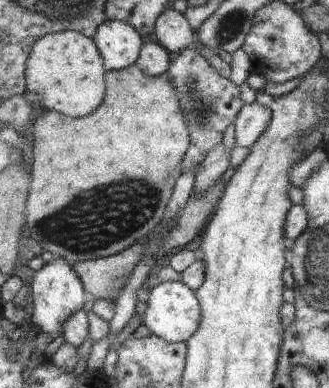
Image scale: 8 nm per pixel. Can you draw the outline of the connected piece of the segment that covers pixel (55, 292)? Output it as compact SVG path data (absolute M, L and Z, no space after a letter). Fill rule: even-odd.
M56 257L55 260L37 271L30 287L34 299L31 326L35 333L49 334L52 341L60 336L58 333L62 330L65 333L66 323L72 319L72 315L84 309L84 305L90 298L87 287L84 287L84 280L74 271L73 264L64 258Z

